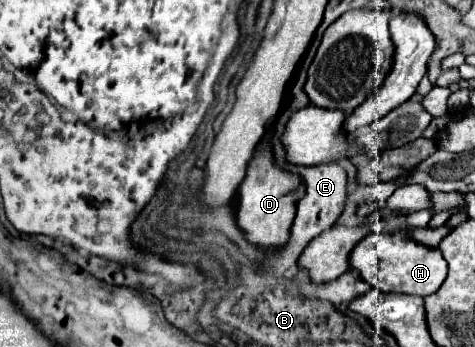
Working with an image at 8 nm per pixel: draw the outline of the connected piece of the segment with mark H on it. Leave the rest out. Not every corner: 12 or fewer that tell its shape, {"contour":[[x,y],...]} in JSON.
{"contour":[[370,233],[350,269],[382,293],[426,297],[446,279],[438,249]]}

